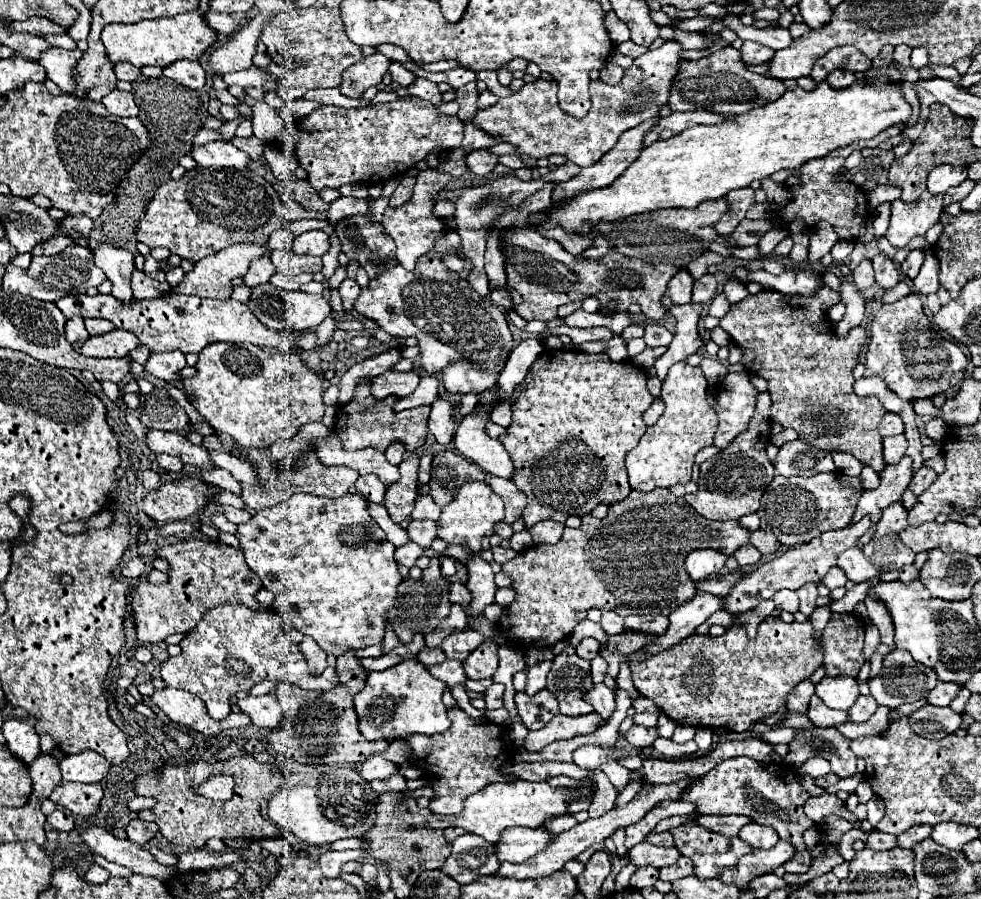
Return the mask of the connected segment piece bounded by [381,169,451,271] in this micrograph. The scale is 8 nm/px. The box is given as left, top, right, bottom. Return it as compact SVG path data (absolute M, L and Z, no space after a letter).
M427 169L427 171L421 171L417 175L417 185L413 189L413 197L411 197L411 203L405 203L403 207L387 207L385 213L383 213L383 227L385 231L393 237L393 241L397 243L397 261L399 265L403 265L407 271L413 271L415 269L415 263L421 255L425 255L435 239L439 235L443 235L443 221L441 219L435 219L431 215L433 211L433 203L435 203L435 195L439 191L445 189L445 185L451 181L451 175L447 173L439 173L435 169Z

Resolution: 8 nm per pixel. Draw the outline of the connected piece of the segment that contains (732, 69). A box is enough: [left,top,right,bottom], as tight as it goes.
[669,47,785,117]

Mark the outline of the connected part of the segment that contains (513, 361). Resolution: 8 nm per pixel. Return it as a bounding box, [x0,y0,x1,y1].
[497,338,545,399]

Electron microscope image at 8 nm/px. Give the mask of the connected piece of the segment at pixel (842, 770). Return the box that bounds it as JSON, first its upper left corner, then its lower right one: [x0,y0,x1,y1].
[785,725,857,779]

